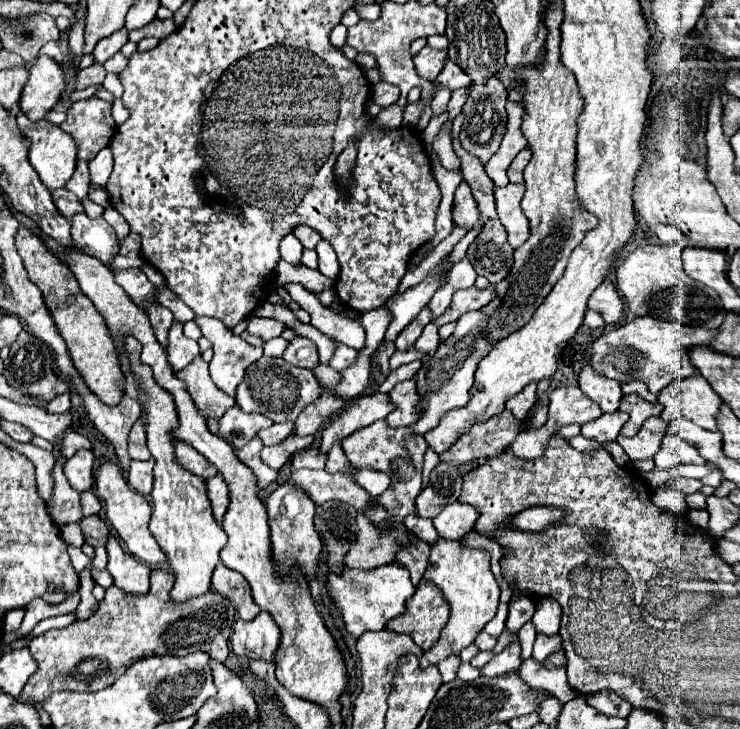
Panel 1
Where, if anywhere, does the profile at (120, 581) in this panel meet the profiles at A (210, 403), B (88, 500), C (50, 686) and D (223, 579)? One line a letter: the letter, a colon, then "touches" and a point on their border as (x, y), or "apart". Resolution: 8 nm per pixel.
A: apart
B: apart
C: touches (134, 593)
D: apart

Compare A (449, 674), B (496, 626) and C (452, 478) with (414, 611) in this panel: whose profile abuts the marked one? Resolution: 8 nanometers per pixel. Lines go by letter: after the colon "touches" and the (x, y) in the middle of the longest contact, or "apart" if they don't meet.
A: apart
B: apart
C: apart

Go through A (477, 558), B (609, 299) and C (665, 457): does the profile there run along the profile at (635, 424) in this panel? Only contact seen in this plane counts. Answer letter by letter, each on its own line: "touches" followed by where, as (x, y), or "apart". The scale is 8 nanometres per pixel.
A: apart
B: apart
C: apart

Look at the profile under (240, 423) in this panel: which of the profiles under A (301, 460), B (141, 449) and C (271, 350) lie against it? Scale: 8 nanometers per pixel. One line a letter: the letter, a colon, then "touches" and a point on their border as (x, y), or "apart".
A: apart
B: apart
C: apart

